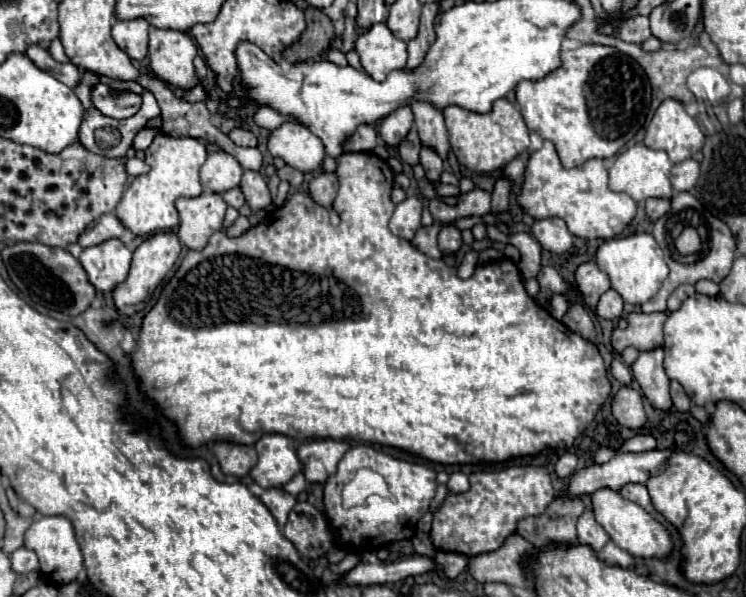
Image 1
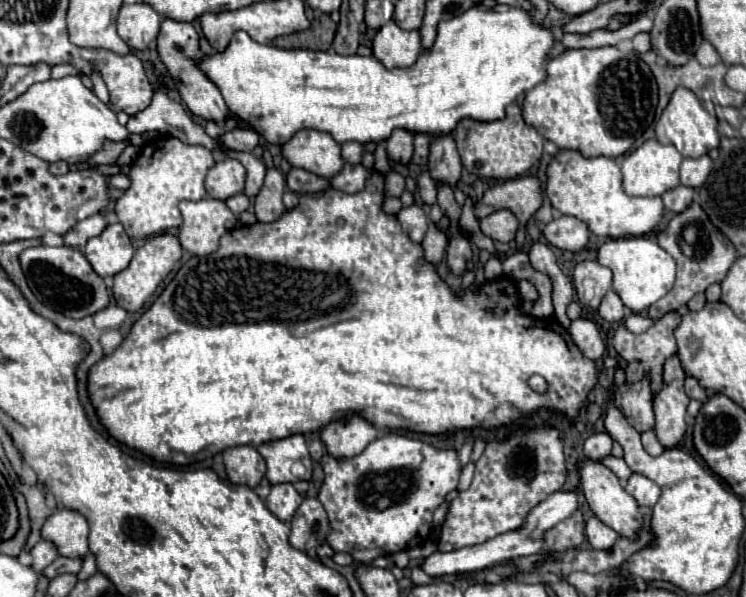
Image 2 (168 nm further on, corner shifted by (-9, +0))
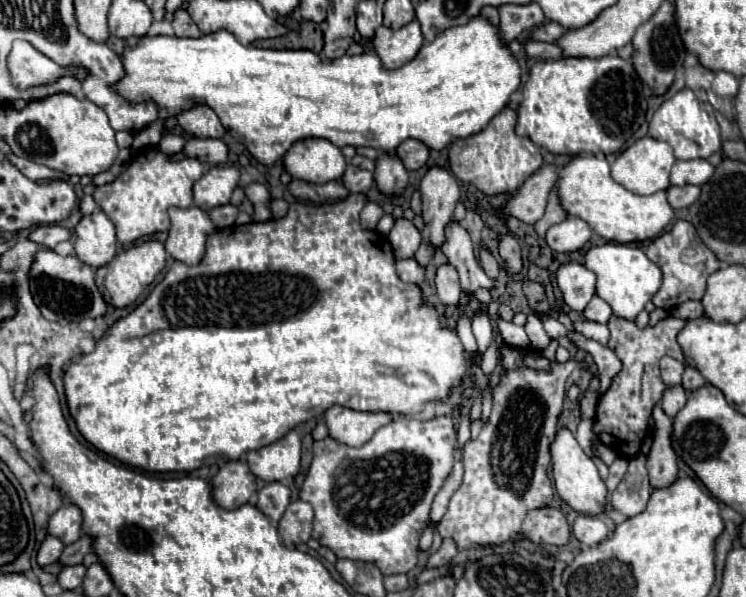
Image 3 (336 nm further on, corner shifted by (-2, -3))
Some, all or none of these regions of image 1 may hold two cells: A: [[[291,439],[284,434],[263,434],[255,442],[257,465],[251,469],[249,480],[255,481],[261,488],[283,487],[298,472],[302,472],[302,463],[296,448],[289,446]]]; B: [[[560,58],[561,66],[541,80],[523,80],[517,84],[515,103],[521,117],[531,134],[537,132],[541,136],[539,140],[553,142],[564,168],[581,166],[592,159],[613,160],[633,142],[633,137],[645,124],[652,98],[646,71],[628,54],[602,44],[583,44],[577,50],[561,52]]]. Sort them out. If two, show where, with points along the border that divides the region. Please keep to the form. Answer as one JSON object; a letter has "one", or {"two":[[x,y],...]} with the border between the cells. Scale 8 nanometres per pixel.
{"A":"one","B":"one"}

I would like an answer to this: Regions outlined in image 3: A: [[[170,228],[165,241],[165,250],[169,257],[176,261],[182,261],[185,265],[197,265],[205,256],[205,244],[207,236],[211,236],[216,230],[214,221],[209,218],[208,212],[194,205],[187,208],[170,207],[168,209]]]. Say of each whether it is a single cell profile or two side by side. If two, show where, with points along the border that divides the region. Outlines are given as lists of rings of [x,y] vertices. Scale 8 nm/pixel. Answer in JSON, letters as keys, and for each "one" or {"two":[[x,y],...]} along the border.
{"A":"one"}

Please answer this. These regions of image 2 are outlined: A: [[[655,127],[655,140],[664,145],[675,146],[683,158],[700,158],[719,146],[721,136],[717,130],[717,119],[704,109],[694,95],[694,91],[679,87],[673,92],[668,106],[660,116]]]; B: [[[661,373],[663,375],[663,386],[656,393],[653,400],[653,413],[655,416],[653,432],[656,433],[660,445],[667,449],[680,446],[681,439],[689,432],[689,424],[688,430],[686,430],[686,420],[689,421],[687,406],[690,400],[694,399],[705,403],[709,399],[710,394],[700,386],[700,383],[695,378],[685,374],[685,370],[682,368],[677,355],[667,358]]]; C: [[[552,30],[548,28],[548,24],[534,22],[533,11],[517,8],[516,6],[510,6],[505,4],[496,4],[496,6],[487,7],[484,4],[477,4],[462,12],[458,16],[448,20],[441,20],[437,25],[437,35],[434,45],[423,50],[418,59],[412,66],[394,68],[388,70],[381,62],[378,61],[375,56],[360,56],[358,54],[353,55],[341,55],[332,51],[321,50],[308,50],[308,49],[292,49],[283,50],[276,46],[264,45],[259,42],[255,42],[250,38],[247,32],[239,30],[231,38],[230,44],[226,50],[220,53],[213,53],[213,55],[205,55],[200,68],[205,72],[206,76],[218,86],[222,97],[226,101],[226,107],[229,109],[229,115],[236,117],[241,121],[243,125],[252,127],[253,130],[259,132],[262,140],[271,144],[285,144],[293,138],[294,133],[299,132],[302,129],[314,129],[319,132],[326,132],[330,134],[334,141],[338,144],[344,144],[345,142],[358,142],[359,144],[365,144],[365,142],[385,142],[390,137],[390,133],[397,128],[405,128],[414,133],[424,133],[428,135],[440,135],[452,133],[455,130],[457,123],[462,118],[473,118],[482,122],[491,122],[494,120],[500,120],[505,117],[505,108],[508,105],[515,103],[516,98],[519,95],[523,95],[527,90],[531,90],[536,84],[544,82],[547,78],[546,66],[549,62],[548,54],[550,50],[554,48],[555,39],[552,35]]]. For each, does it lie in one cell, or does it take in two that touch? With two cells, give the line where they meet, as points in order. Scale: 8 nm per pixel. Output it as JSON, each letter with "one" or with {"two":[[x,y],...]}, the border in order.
{"A":"one","B":{"two":[[687,376],[684,379],[683,388],[684,393],[690,399]]},"C":"one"}

